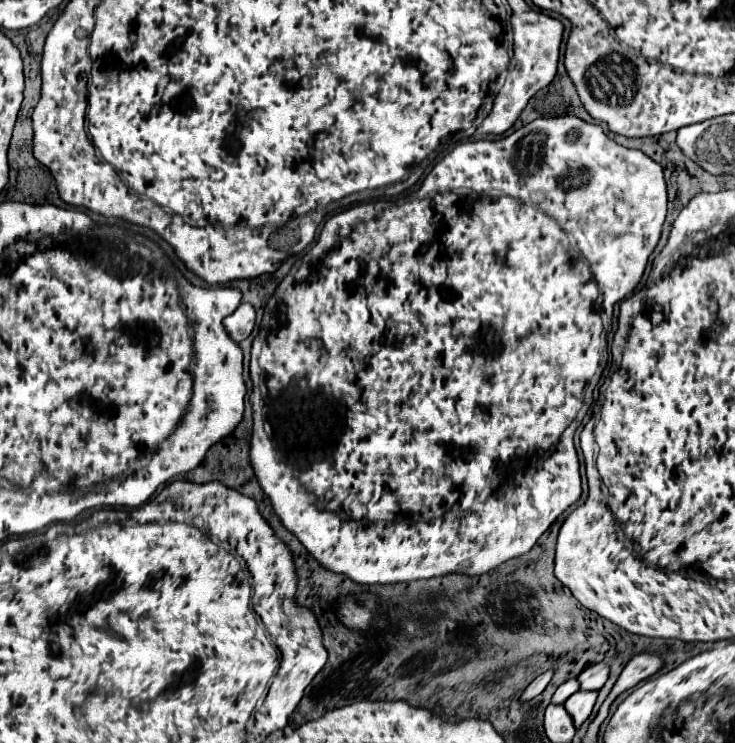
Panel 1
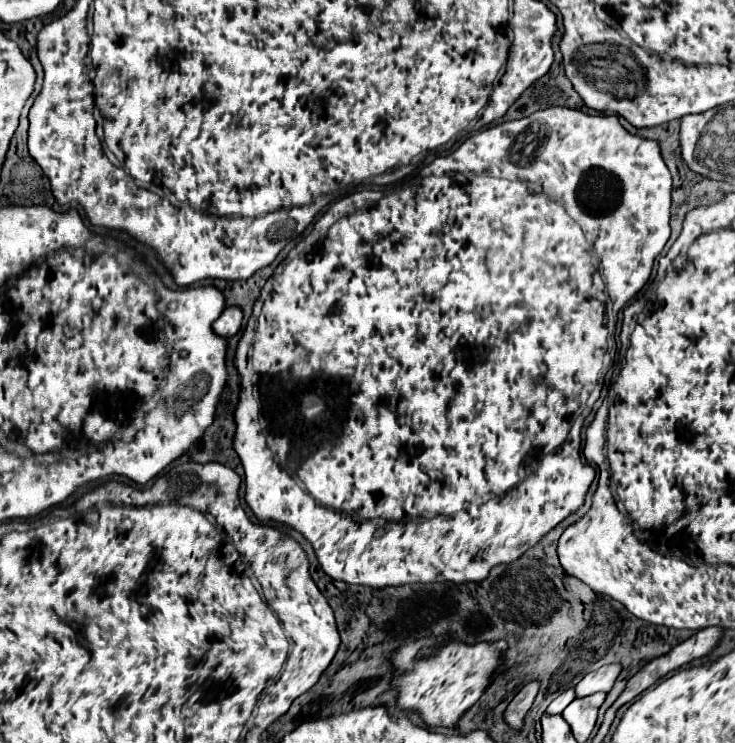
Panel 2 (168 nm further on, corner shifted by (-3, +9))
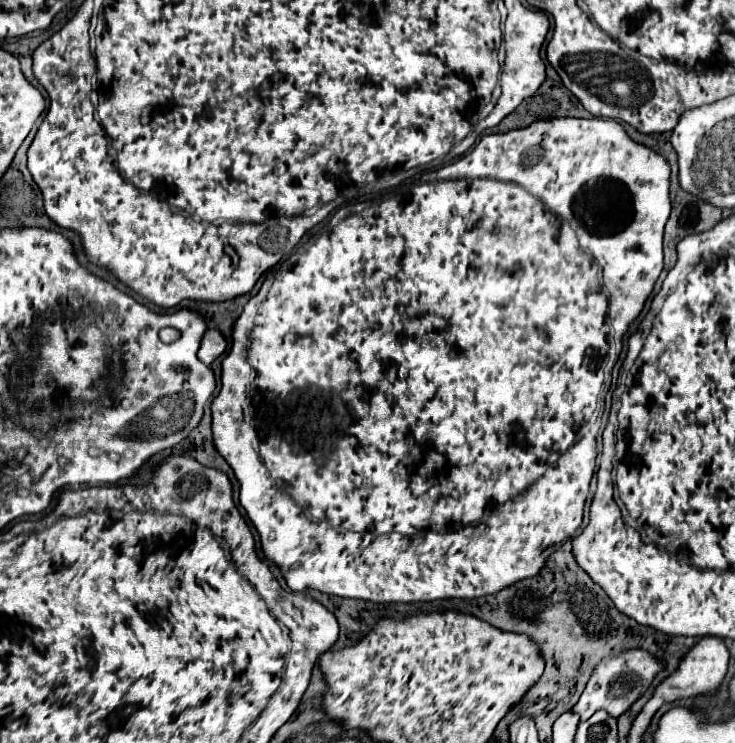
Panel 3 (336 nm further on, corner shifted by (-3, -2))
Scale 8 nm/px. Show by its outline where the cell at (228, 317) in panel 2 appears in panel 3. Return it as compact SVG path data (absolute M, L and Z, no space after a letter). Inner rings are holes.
M209 329L205 335L203 335L203 341L201 341L201 349L197 351L197 357L201 357L203 363L211 365L223 351L225 351L227 343L223 339L223 335L217 331L217 329Z

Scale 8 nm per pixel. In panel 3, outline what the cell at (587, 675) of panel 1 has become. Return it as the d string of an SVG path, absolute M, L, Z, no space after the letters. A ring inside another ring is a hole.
M627 649L627 651L619 653L619 655L607 655L607 657L603 657L597 663L597 667L593 669L593 673L589 677L589 683L587 683L581 699L573 707L573 713L577 713L581 717L581 721L589 719L599 709L607 711L613 717L623 715L649 689L649 685L653 683L655 675L663 667L665 667L665 663L659 657L651 655L649 651L641 651L641 649Z

